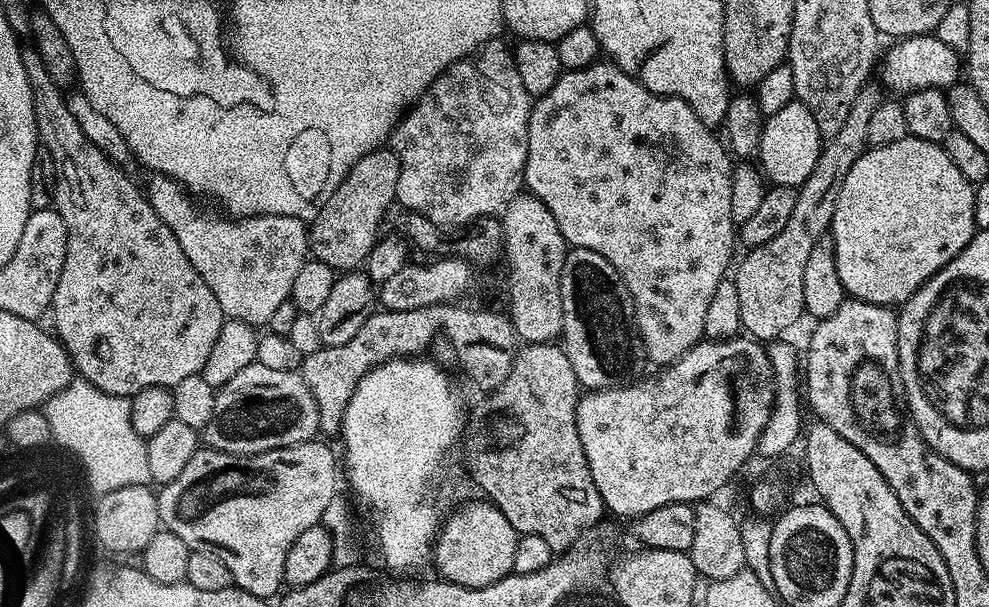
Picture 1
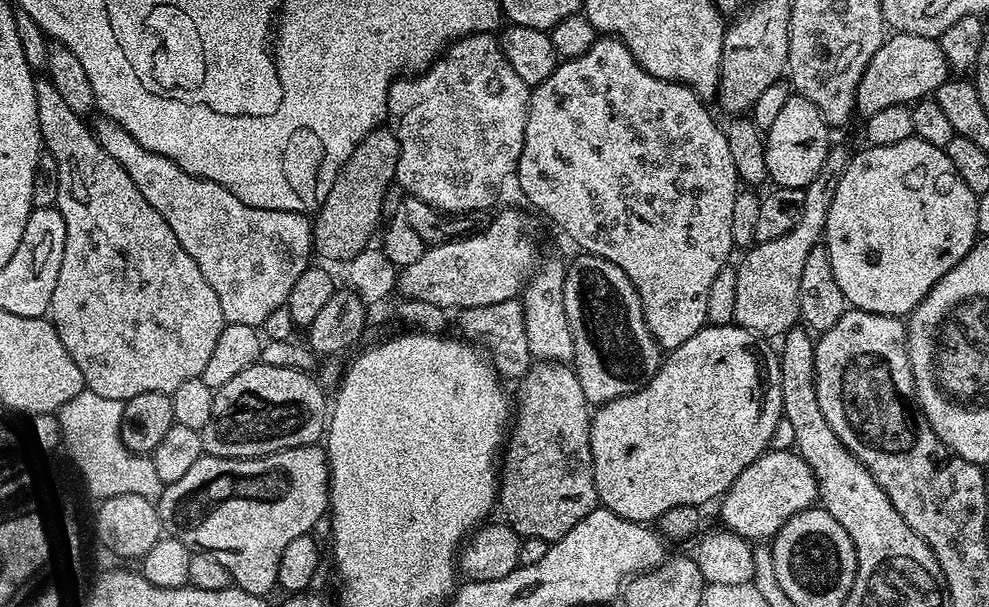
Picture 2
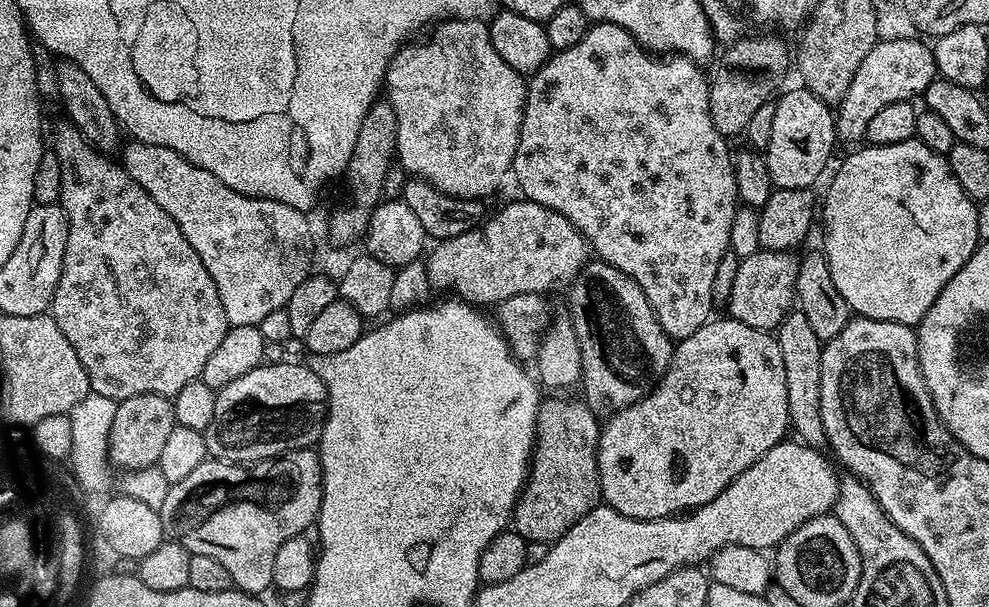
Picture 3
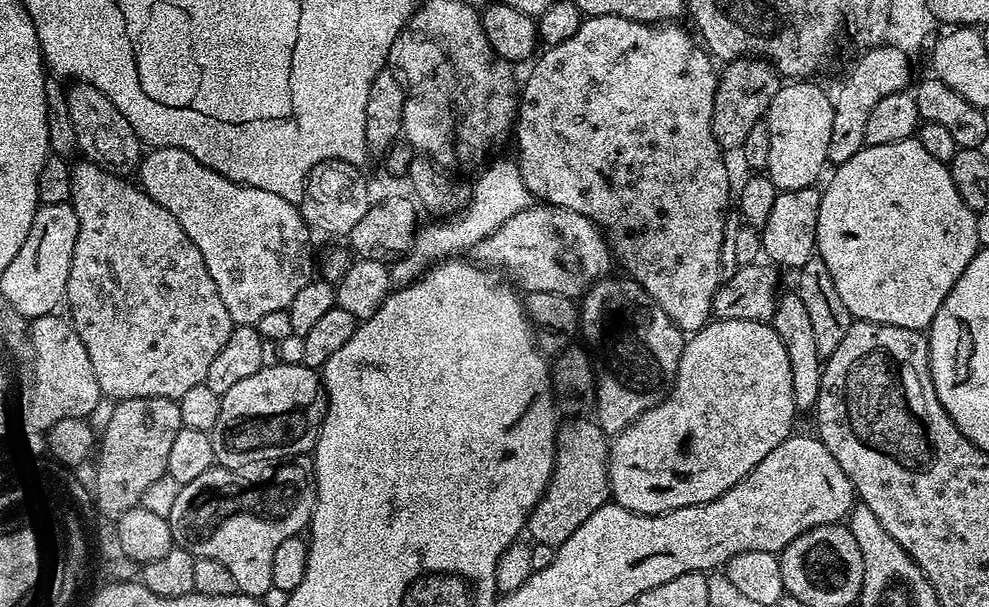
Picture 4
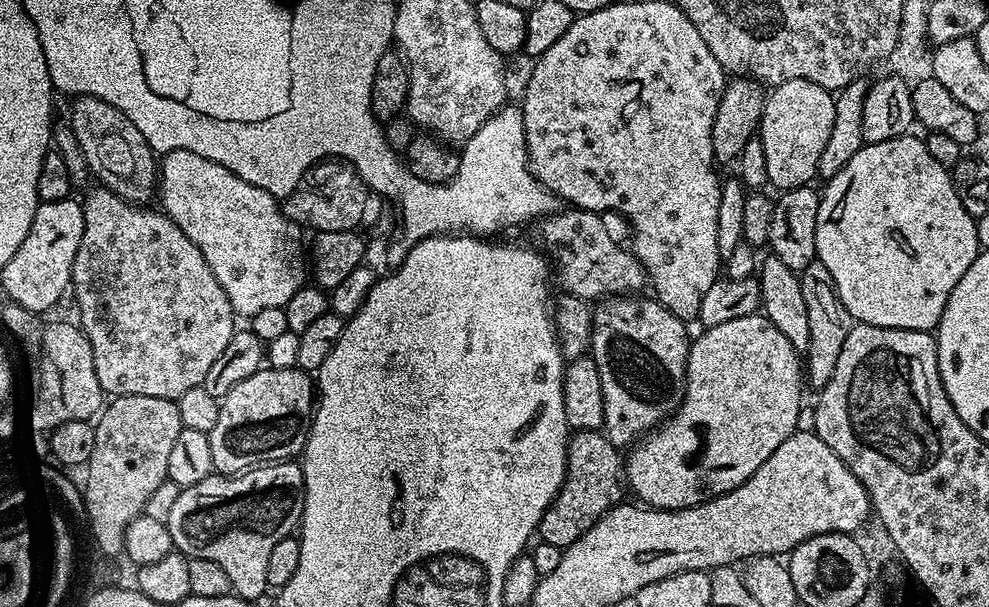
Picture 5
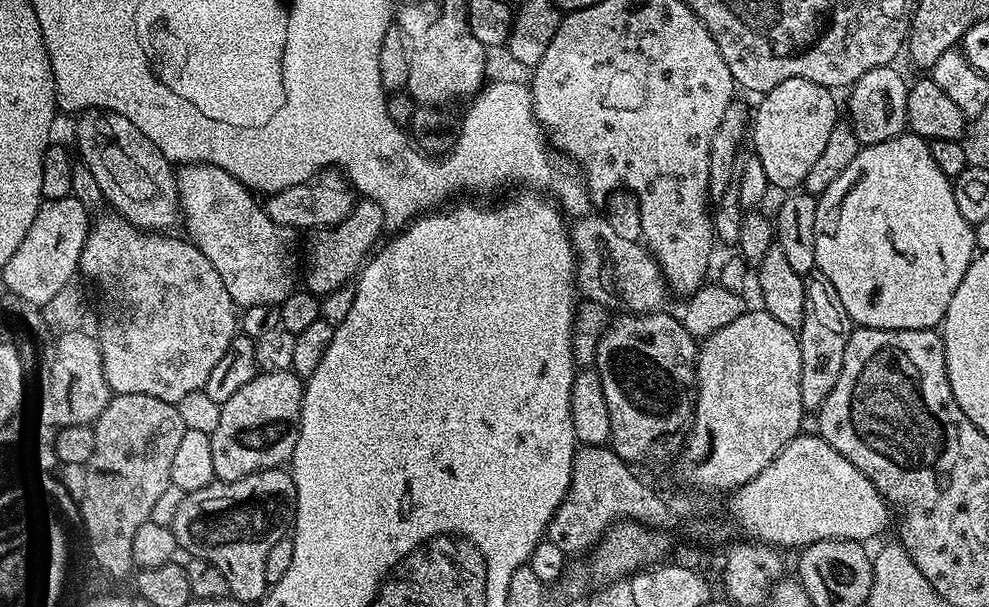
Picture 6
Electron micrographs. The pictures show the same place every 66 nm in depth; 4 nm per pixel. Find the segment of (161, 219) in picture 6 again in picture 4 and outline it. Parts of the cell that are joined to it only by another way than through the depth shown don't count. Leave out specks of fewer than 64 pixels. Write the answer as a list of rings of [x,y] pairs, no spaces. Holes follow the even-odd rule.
[[[72,82],[67,85],[66,95],[70,106],[70,122],[76,135],[76,147],[83,159],[115,176],[131,177],[139,169],[142,159],[142,141],[134,126],[130,126],[130,122],[122,118],[118,106],[114,106],[114,102],[110,102],[110,98],[106,98],[106,94],[94,86]]]

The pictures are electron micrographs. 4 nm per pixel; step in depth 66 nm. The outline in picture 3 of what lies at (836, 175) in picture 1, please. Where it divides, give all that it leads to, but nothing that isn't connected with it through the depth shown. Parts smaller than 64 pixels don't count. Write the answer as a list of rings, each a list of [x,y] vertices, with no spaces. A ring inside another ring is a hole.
[[[763,250],[743,257],[734,278],[734,290],[726,305],[727,315],[746,326],[772,332],[793,311],[796,304],[796,279],[799,259],[792,252],[765,252]]]

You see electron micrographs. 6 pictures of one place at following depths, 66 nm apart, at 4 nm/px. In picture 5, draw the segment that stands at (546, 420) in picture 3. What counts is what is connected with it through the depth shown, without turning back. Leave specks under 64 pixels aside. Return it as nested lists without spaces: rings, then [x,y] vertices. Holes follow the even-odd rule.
[[[603,431],[576,432],[568,441],[568,472],[564,485],[552,507],[546,510],[538,529],[541,541],[552,543],[560,549],[573,544],[598,518],[621,503],[626,496],[626,481],[621,449],[608,441]]]

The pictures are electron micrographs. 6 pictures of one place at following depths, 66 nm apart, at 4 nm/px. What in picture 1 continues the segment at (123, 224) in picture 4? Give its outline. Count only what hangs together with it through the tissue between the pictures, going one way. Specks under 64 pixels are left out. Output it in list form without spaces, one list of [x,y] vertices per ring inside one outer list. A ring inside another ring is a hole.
[[[24,46],[20,53],[34,98],[38,144],[54,158],[54,207],[66,226],[66,258],[50,309],[56,339],[68,351],[73,369],[106,394],[131,398],[147,388],[170,390],[182,382],[182,378],[201,375],[210,349],[218,339],[218,330],[222,330],[226,319],[214,290],[210,290],[210,286],[202,282],[202,274],[190,266],[190,258],[182,254],[178,238],[174,238],[170,226],[158,218],[141,185],[139,188],[121,165],[102,154],[102,150],[82,134],[82,126],[78,126],[74,114],[70,114],[65,89],[50,78],[38,50]]]

